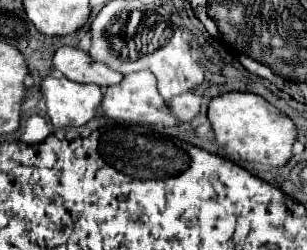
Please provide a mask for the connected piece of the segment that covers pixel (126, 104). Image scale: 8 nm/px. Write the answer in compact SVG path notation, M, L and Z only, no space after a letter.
M149 71L131 73L127 77L123 77L123 81L119 85L107 87L103 93L103 101L101 101L101 113L109 119L121 119L121 121L131 121L131 123L139 123L139 125L145 125L145 123L147 125L163 125L163 127L177 125L177 119L169 113L167 103L157 93L155 77Z

